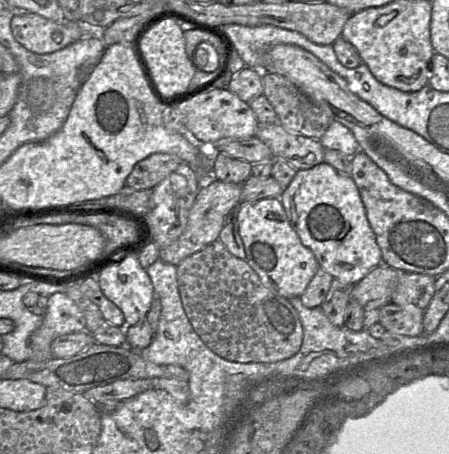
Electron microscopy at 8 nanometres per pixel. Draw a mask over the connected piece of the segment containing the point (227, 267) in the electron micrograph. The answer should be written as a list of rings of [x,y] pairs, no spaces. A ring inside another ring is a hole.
[[[218,239],[177,265],[177,282],[183,309],[195,332],[214,353],[240,363],[277,362],[296,354],[303,328],[288,299],[265,287],[245,259],[233,256]]]

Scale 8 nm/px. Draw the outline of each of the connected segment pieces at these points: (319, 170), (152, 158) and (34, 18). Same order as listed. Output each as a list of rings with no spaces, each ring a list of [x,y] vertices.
[[[325,162],[311,169],[298,170],[282,192],[280,201],[302,244],[314,253],[319,267],[335,279],[354,285],[382,264],[382,254],[376,236],[367,219],[359,190],[350,175],[338,172]]]
[[[152,154],[134,166],[126,179],[126,186],[135,190],[152,189],[183,163],[174,154]]]
[[[29,12],[11,20],[14,38],[36,54],[59,51],[82,38],[101,38],[104,28],[83,21],[61,19],[60,23]]]

